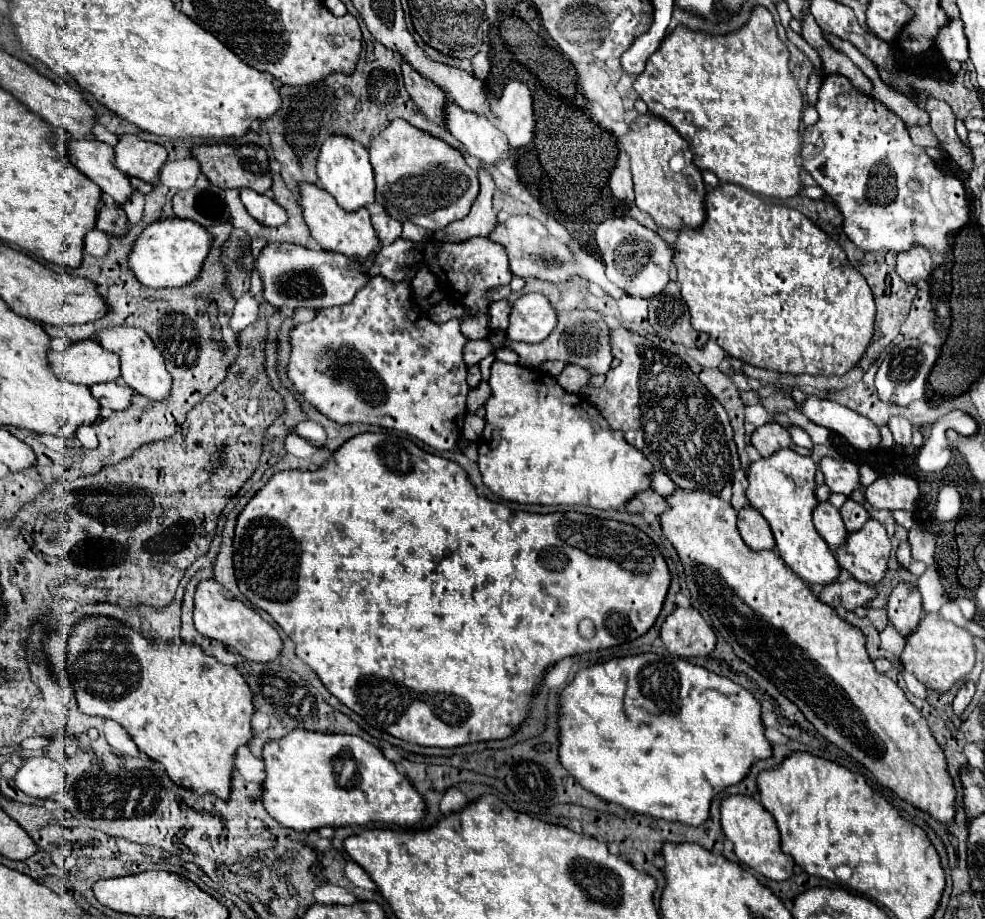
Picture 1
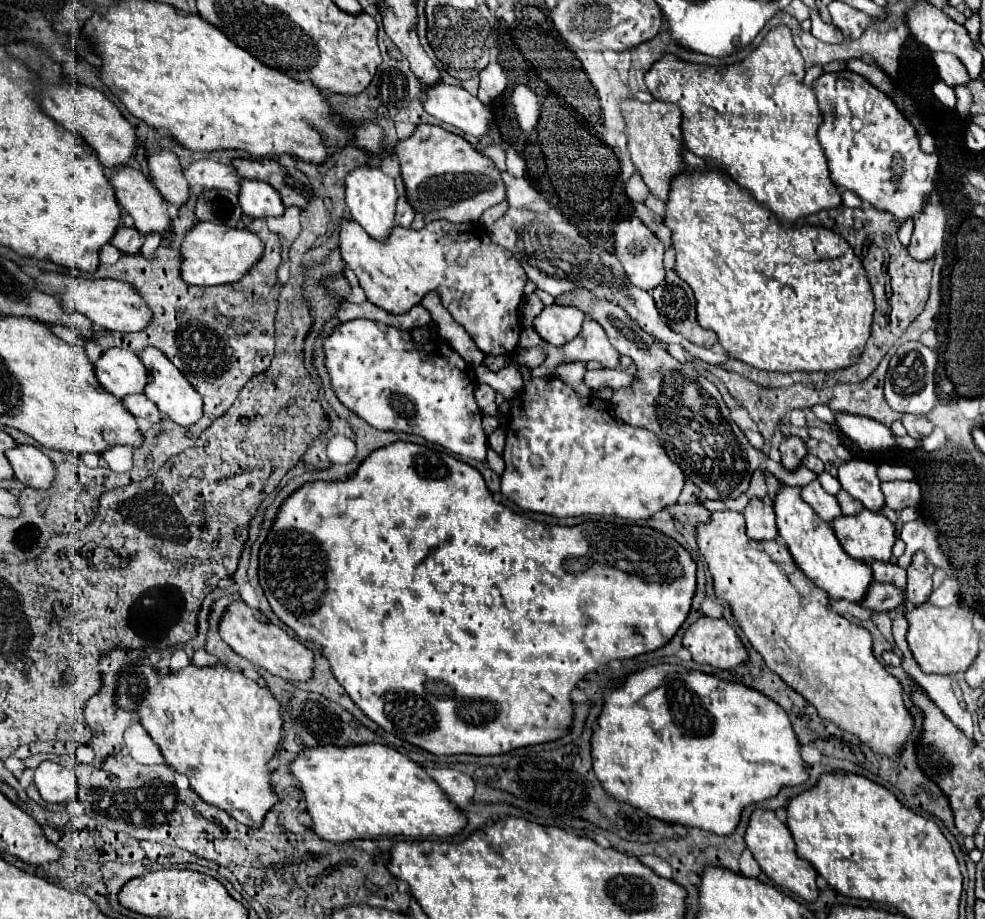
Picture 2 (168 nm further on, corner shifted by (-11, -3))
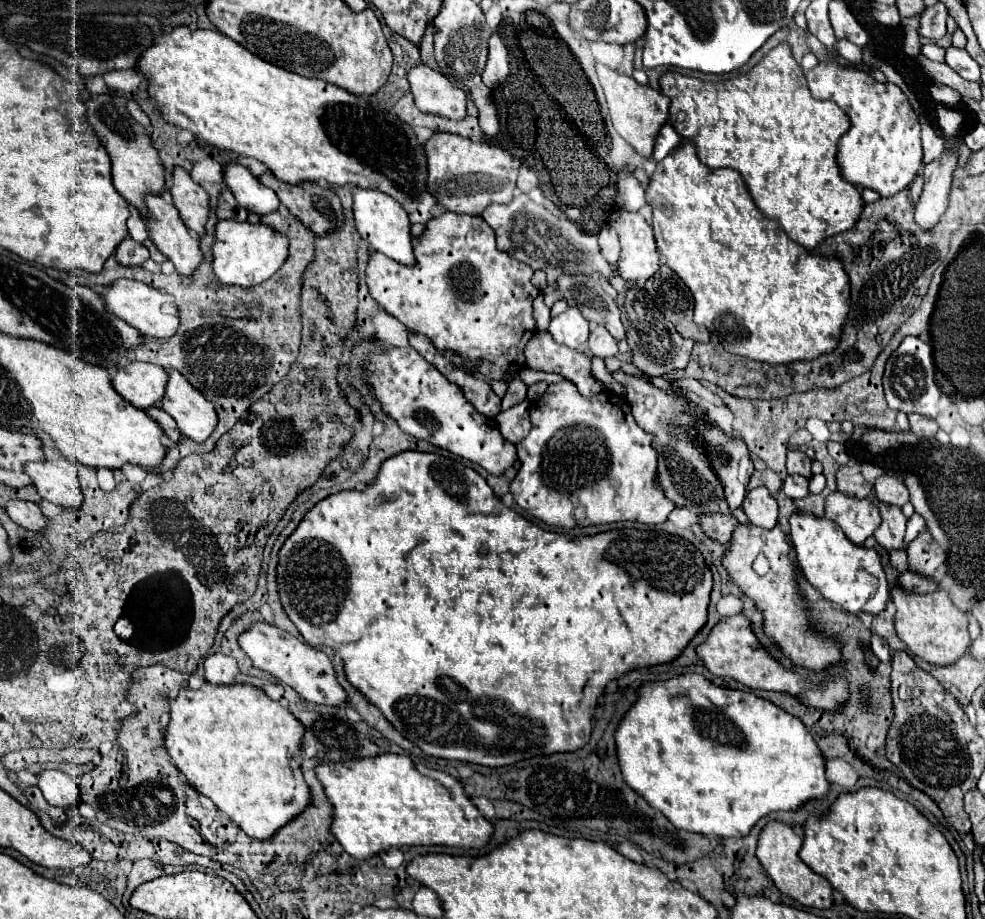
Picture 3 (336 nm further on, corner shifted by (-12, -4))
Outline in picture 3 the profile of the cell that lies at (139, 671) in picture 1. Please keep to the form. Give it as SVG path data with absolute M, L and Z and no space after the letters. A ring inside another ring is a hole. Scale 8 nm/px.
M204 683L196 691L190 687L180 689L178 699L170 703L166 747L176 767L200 795L212 799L212 803L246 835L266 841L310 805L310 787L296 761L296 751L302 747L302 735L304 725L284 707L284 703L272 701L258 687Z

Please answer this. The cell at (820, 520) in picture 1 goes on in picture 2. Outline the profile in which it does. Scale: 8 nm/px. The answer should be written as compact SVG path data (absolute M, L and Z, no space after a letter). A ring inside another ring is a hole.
M817 480L811 482L811 484L807 484L807 486L803 486L801 496L803 496L803 500L807 500L807 502L811 504L811 508L813 508L829 526L833 524L833 520L837 520L837 518L843 516L837 498L831 496L831 494L827 494Z

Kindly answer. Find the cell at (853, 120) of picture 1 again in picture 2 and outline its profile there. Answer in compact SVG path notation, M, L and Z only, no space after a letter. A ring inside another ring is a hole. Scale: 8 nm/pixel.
M851 70L823 74L813 88L823 116L817 138L827 158L829 176L833 184L841 190L855 192L863 202L871 204L873 208L889 212L897 222L905 222L907 218L917 218L923 212L929 194L935 190L939 156L925 154L919 148L919 136L913 124L903 116L903 112L893 104L893 100L885 92L871 86L863 76Z

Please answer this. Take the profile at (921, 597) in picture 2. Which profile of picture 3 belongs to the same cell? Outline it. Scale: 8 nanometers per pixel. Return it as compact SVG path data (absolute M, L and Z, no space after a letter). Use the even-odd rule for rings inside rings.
M922 531L910 545L908 545L908 563L910 571L920 571L920 575L934 575L938 565L946 561L944 551L932 539L930 531Z

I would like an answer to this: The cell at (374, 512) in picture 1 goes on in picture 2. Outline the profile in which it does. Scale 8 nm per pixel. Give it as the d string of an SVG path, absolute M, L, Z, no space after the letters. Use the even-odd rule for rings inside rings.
M395 442L383 448L377 448L375 452L371 452L357 468L357 472L343 480L343 482L325 482L325 480L313 480L303 484L301 488L297 488L291 496L287 496L283 500L283 504L277 510L277 516L273 520L273 526L269 530L267 540L261 544L259 550L259 584L273 608L273 612L279 616L281 622L285 622L299 640L303 642L311 642L319 648L319 652L327 658L331 672L335 676L335 680L345 688L345 692L351 696L351 700L373 720L377 722L383 730L399 736L401 740L407 740L409 744L415 744L431 754L479 754L479 756L487 756L487 754L503 754L521 746L533 746L533 744L541 744L541 742L551 742L557 740L561 736L567 734L569 726L571 726L571 718L573 718L573 708L571 708L571 700L569 700L569 692L575 688L575 684L583 678L585 672L595 670L599 664L607 664L609 660L623 660L623 658L633 658L637 654L643 652L651 652L661 648L663 644L667 644L673 634L679 630L679 626L685 622L689 608L691 608L691 598L695 592L695 562L691 560L691 556L687 554L685 548L681 548L673 538L653 530L653 528L645 528L645 526L635 526L635 524L611 524L611 522L601 522L601 520L585 520L577 526L557 526L557 524L541 524L535 522L533 518L525 518L515 514L513 510L509 510L507 506L499 504L493 500L493 496L489 494L483 476L471 468L469 464L453 458L447 452L439 452L435 448L427 448L427 446L419 446L413 442Z

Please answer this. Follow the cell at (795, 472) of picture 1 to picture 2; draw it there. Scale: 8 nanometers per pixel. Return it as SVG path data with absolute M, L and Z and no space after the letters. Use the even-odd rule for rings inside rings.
M781 484L781 488L777 490L777 496L773 500L773 508L777 514L779 536L787 544L789 554L793 556L799 570L817 588L823 588L833 600L845 598L849 602L859 602L871 582L871 566L843 554L843 548L833 534L833 528L827 526L815 514L815 510L811 510L811 506L801 498L801 486Z

